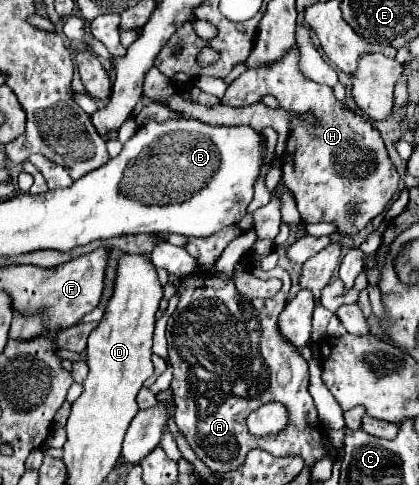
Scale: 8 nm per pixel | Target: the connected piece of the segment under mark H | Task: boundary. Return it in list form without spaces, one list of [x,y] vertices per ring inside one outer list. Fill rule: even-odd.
[[[295,44],[283,58],[271,64],[247,68],[227,86],[221,104],[239,108],[259,102],[263,94],[273,94],[279,100],[279,106],[293,114],[291,134],[283,154],[283,184],[295,196],[301,222],[335,222],[339,232],[353,236],[391,202],[397,192],[399,174],[387,156],[381,134],[371,126],[371,122],[367,122],[357,110],[339,102],[331,86],[321,86],[309,80],[299,70],[299,58],[299,46]],[[305,112],[313,114],[317,122],[303,122],[299,116]]]

